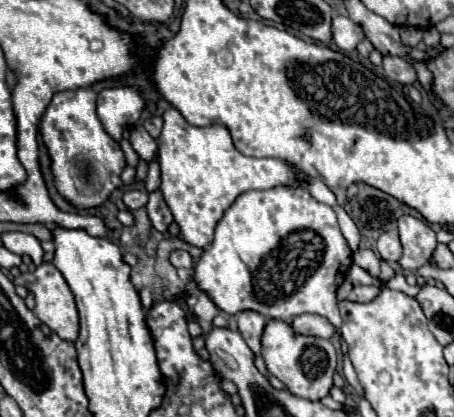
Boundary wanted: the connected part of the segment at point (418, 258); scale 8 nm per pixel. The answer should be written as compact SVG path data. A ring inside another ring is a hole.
M401 216L399 220L399 238L403 244L403 256L399 264L404 269L415 272L417 268L431 262L431 254L437 246L433 228L415 216Z

